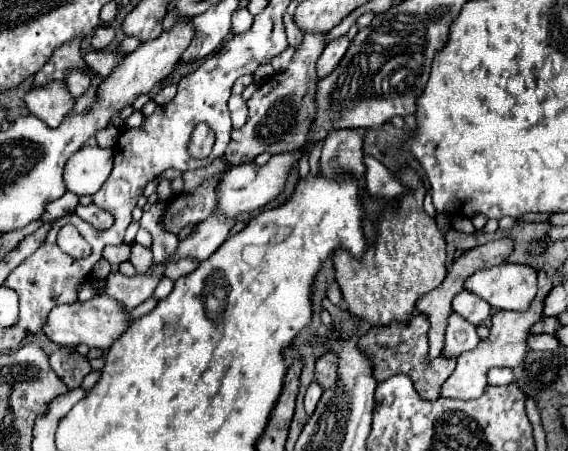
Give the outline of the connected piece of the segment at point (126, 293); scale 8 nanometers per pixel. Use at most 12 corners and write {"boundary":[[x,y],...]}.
{"boundary":[[165,263],[153,273],[125,277],[111,273],[101,293],[133,309],[153,295]]}

